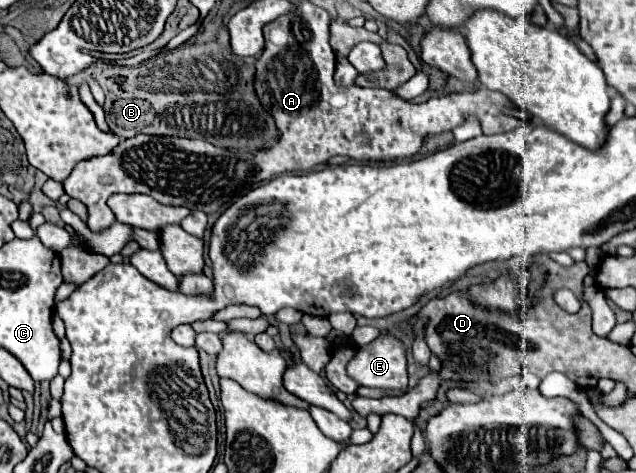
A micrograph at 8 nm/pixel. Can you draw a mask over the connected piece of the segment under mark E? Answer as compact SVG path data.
M380 335L372 343L358 349L356 357L348 363L348 375L364 387L378 387L378 389L406 389L408 375L406 375L406 357L404 347L394 335Z

